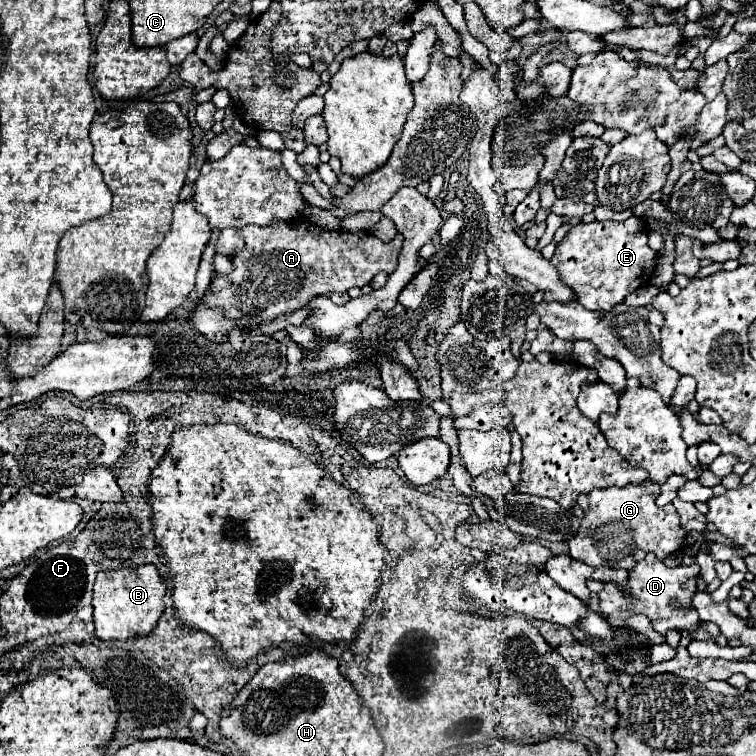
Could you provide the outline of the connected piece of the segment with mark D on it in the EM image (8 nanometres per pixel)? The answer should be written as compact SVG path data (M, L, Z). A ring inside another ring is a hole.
M648 553L632 571L628 579L630 595L624 595L614 583L606 583L604 591L598 593L600 597L600 613L606 617L630 617L632 613L644 613L652 619L652 625L658 633L666 635L668 631L686 631L690 633L700 625L696 609L688 609L692 595L696 593L696 577L700 575L700 565L690 567L666 567L662 561L656 559L654 553ZM672 601L678 601L678 607L672 607Z

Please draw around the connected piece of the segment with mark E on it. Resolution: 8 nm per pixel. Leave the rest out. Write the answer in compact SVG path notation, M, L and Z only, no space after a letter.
M640 217L626 221L578 223L556 245L550 263L560 271L562 281L574 289L578 303L590 311L610 311L624 301L626 295L646 285L656 269L658 253L648 247L646 225Z

